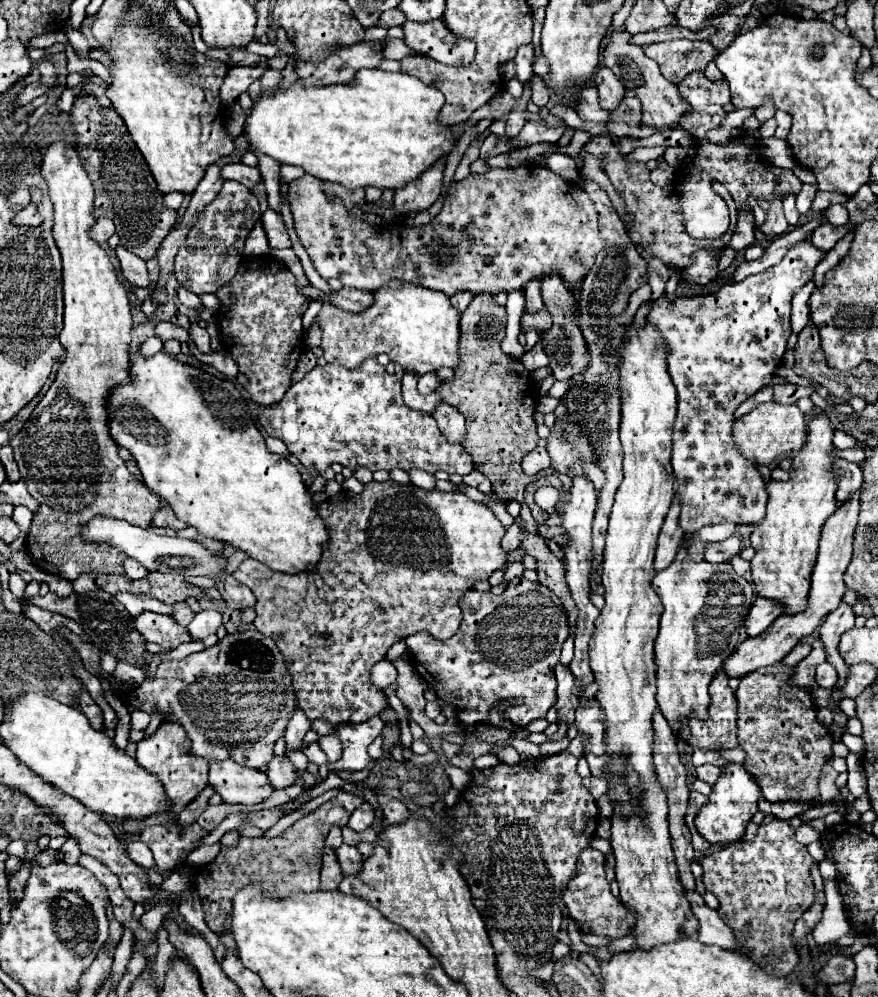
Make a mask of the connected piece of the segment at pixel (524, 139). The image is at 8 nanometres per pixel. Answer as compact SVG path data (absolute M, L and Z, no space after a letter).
M528 122L516 138L508 139L507 145L513 151L533 145L534 142L552 142L552 128L546 128L536 122Z

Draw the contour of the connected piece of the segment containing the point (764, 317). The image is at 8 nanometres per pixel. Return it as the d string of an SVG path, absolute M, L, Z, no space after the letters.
M802 242L790 248L780 264L760 274L748 276L742 282L724 284L714 294L686 298L678 296L674 300L664 294L650 306L646 322L662 334L668 372L678 390L678 410L672 432L672 470L676 478L676 496L682 508L680 528L684 528L686 534L720 522L756 524L766 516L768 492L764 480L756 464L742 456L734 442L734 410L740 402L772 382L792 334L790 300L808 280L812 280L814 268L824 256L826 254L814 248L810 242Z

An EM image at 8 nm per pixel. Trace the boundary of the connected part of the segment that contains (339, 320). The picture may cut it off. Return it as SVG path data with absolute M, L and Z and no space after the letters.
M390 280L384 288L378 288L374 302L364 310L382 310L372 320L356 326L348 314L340 308L324 304L320 314L314 318L322 330L324 358L328 362L342 360L346 368L356 368L364 358L386 352L394 364L400 364L406 372L416 372L418 376L434 372L440 366L454 368L458 364L458 338L460 338L460 312L450 304L444 292L430 288L420 288L416 284L404 284L400 280Z

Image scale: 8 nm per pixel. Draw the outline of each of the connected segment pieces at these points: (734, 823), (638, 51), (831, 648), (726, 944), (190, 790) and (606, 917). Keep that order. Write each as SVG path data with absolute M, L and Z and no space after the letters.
M728 762L726 766L722 766L722 774L712 784L712 794L708 796L708 802L700 808L694 824L696 824L698 832L710 844L714 844L714 842L718 842L718 844L736 842L742 838L744 828L750 822L750 818L758 812L758 804L756 804L758 798L760 798L760 786L758 786L756 778L746 772L744 764Z
M614 30L608 34L608 44L604 48L604 64L620 78L620 82L630 88L642 100L642 122L654 126L658 132L666 128L676 128L680 116L688 112L688 104L680 100L678 88L660 74L660 68L654 60L644 54L644 46L630 44L632 34L628 30Z
M842 602L836 610L832 610L826 616L826 622L820 626L820 638L824 642L824 648L826 648L826 654L828 654L828 662L838 670L838 676L840 676L836 688L840 688L844 684L844 678L848 674L848 666L842 660L842 656L838 654L838 640L840 640L840 636L846 630L854 628L854 620L856 620L856 614L854 614L852 606Z
M690 892L688 894L688 900L690 900L690 906L692 906L694 916L700 922L698 940L702 944L716 944L716 946L726 948L726 950L740 950L740 946L736 944L734 932L722 922L722 918L718 916L716 910L712 910L712 908L706 906L706 902L702 900L700 894Z
M164 722L154 736L140 740L136 748L136 762L162 782L170 802L168 812L172 812L174 816L178 816L184 810L184 806L192 802L208 786L208 762L190 754L190 740L184 728L176 722Z
M592 846L578 856L578 876L568 884L564 892L564 904L566 904L568 916L580 926L584 934L588 932L598 936L620 938L636 922L636 914L628 906L624 906L618 898L614 898L614 894L610 892L610 884L604 874L604 854Z

